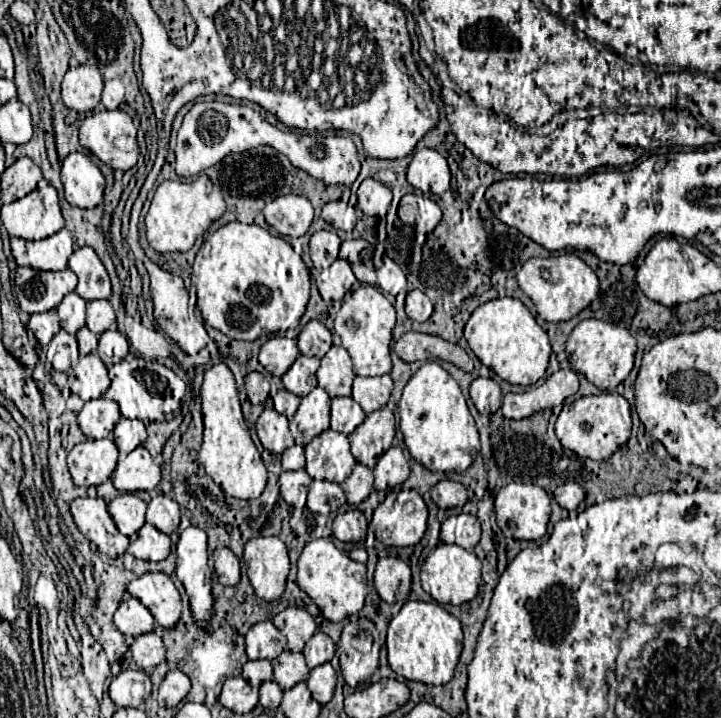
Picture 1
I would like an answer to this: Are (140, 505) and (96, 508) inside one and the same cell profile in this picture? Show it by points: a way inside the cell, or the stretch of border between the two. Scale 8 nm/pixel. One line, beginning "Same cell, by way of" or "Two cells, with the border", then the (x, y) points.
Two cells, with the border (107, 503), (108, 512), (114, 524), (116, 524), (116, 528), (124, 536), (129, 537)

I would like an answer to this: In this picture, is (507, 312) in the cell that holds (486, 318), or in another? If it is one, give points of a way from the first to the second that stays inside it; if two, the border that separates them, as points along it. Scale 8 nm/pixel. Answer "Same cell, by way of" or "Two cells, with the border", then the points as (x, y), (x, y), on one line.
Same cell, by way of (498, 317)

